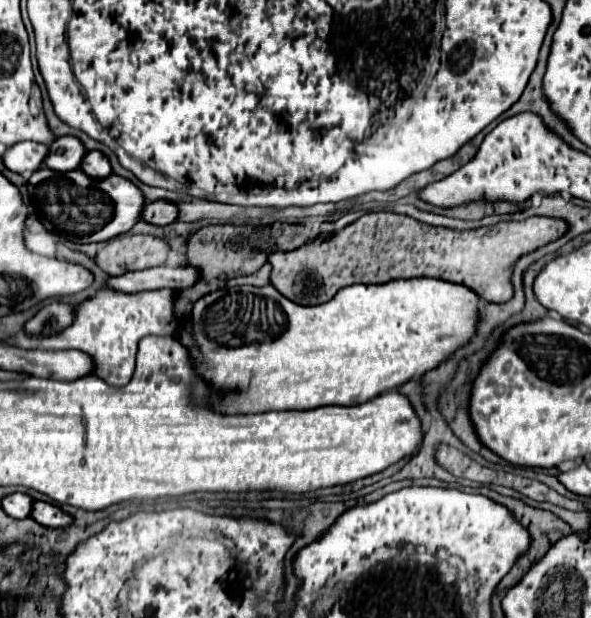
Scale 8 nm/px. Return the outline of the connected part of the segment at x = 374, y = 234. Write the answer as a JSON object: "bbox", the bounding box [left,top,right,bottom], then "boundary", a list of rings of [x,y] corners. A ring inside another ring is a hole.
{"bbox":[267,212,567,306],"boundary":[[[371,212],[361,216],[357,222],[345,226],[343,230],[329,236],[315,238],[309,244],[303,244],[301,248],[295,248],[291,252],[273,252],[267,256],[267,262],[273,266],[271,284],[275,286],[275,290],[301,306],[325,304],[337,294],[339,288],[353,286],[353,284],[387,284],[399,278],[423,278],[423,276],[439,278],[453,284],[463,284],[469,290],[473,290],[483,302],[501,304],[513,296],[509,276],[517,258],[551,240],[557,240],[559,236],[565,234],[565,230],[567,230],[567,224],[563,220],[547,218],[547,216],[533,216],[521,222],[499,222],[495,226],[487,226],[479,230],[457,232],[449,228],[435,228],[403,214]]]}

